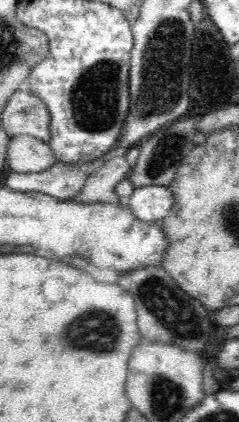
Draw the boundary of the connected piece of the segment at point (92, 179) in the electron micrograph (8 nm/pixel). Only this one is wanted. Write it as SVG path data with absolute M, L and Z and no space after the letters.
M125 154L109 156L102 165L85 180L85 184L73 197L77 203L113 203L122 204L124 201L113 192L113 187L123 180L124 174L130 169Z

